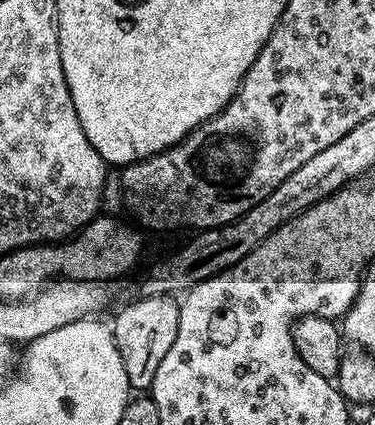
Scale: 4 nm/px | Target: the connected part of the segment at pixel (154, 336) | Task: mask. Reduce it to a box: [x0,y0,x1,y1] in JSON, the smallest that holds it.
[111,295,181,393]

